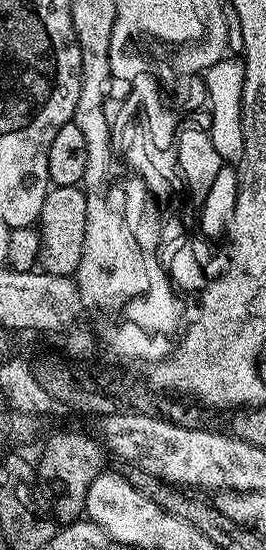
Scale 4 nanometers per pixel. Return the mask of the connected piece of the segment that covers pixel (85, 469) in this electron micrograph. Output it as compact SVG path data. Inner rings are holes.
M60 430L41 443L42 454L36 463L38 480L54 497L52 513L59 523L77 522L85 515L88 488L92 488L98 475L107 469L108 451L97 437L94 438L80 430Z

